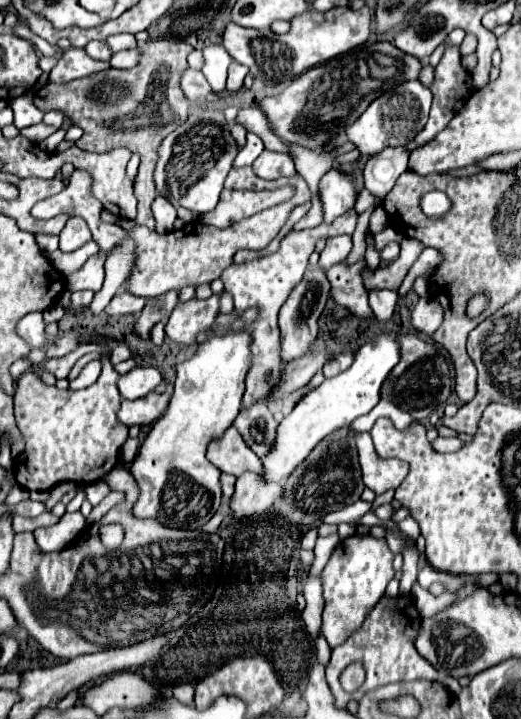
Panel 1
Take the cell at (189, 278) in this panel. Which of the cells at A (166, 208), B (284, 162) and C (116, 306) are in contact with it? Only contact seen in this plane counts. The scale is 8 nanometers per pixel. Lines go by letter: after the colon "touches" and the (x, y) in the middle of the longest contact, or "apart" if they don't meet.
A: touches (164, 233)
B: touches (270, 179)
C: touches (134, 294)

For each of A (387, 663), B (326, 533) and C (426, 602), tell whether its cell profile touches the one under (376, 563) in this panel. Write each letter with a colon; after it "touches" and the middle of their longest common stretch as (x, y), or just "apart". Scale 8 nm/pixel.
A: touches (360, 625)
B: touches (330, 557)
C: apart

